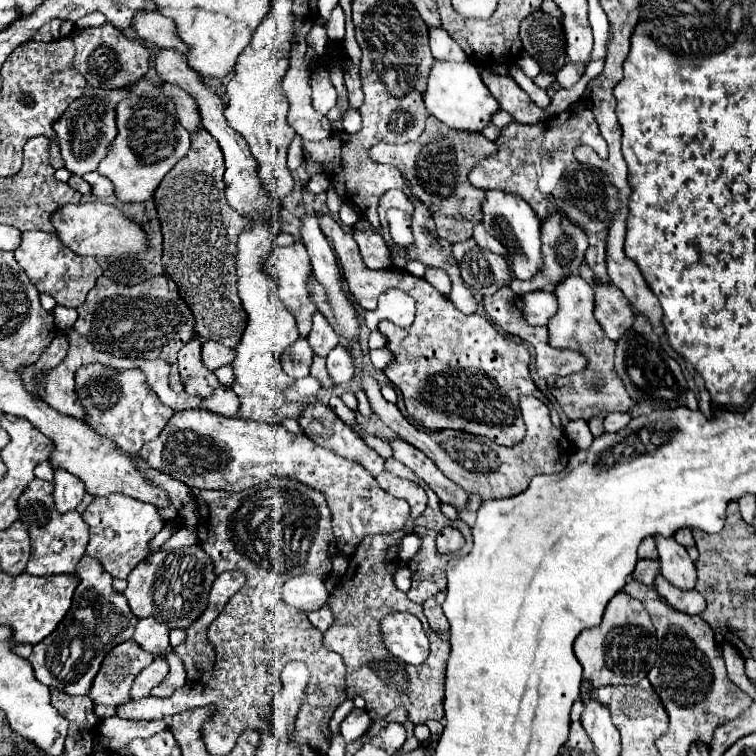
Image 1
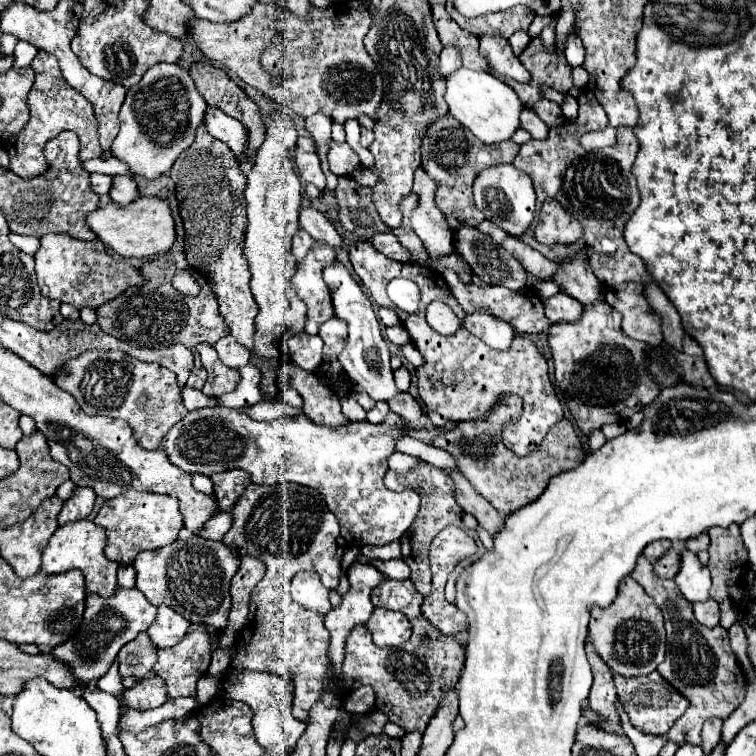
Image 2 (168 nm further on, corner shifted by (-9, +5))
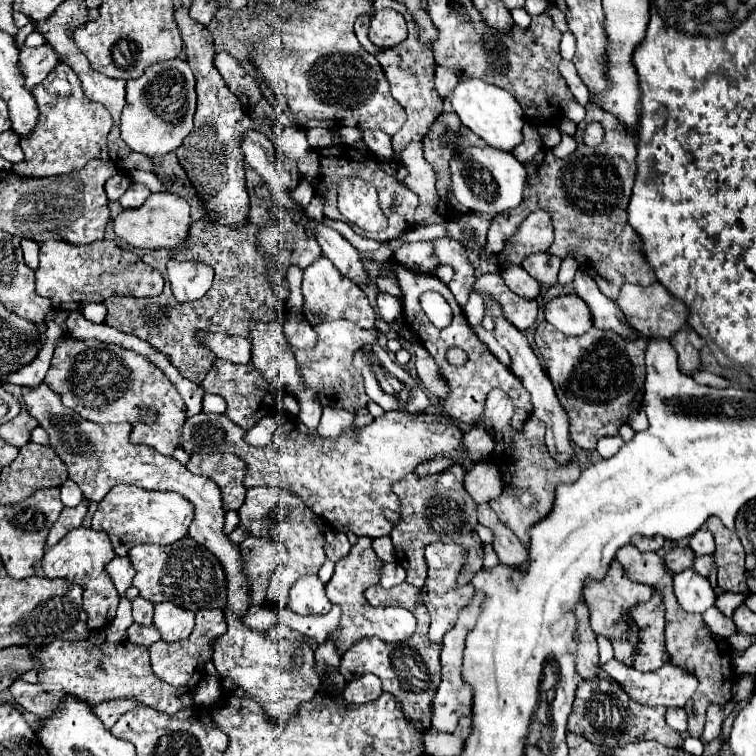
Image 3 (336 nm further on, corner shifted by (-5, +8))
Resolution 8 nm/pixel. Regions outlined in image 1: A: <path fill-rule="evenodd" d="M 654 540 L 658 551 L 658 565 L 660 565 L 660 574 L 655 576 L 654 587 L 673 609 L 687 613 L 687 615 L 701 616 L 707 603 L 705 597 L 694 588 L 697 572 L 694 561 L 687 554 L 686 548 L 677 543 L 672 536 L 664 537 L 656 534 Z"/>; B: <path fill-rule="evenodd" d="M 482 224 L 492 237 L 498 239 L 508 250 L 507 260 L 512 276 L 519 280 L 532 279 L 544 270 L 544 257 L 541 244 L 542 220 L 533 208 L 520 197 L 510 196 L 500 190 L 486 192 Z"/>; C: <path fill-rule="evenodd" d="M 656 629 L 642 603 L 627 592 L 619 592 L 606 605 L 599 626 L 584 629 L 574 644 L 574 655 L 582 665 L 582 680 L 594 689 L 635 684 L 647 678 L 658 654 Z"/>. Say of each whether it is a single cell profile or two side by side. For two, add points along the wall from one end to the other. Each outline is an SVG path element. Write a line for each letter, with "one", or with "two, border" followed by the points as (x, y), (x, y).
A: two, border (659, 574), (683, 589), (694, 588)
B: one
C: one

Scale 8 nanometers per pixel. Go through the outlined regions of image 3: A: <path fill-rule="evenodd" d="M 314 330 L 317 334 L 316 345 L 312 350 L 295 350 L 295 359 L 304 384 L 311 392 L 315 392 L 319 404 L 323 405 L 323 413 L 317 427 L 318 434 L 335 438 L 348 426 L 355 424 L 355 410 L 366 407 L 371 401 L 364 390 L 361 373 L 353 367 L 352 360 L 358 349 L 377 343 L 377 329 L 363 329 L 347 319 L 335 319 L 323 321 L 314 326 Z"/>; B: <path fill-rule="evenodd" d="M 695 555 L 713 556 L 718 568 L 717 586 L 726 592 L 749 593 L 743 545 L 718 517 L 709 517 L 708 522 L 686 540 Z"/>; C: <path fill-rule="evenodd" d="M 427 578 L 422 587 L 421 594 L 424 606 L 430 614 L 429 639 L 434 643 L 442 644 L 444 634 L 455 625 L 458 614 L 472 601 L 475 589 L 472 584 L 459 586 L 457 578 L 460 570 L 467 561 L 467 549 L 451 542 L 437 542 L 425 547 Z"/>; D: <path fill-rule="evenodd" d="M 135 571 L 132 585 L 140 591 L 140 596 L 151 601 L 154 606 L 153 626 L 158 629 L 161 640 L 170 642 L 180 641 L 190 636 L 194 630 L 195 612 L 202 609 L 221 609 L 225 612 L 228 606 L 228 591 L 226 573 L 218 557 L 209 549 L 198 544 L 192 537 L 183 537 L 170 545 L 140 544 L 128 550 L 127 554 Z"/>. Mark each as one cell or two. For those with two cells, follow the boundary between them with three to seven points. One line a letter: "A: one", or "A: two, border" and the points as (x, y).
A: two, border (323, 406), (329, 404), (345, 408), (353, 413)
B: two, border (706, 525), (707, 530), (713, 537), (713, 555)
C: one
D: two, border (155, 604), (168, 601), (182, 608), (195, 611)

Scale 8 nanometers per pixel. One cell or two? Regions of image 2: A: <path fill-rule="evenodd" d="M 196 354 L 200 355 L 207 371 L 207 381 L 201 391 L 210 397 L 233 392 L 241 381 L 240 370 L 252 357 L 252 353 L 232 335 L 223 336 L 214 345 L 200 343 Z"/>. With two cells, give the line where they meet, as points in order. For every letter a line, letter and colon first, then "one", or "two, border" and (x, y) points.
A: two, border (213, 345), (217, 356), (223, 363), (239, 370)

